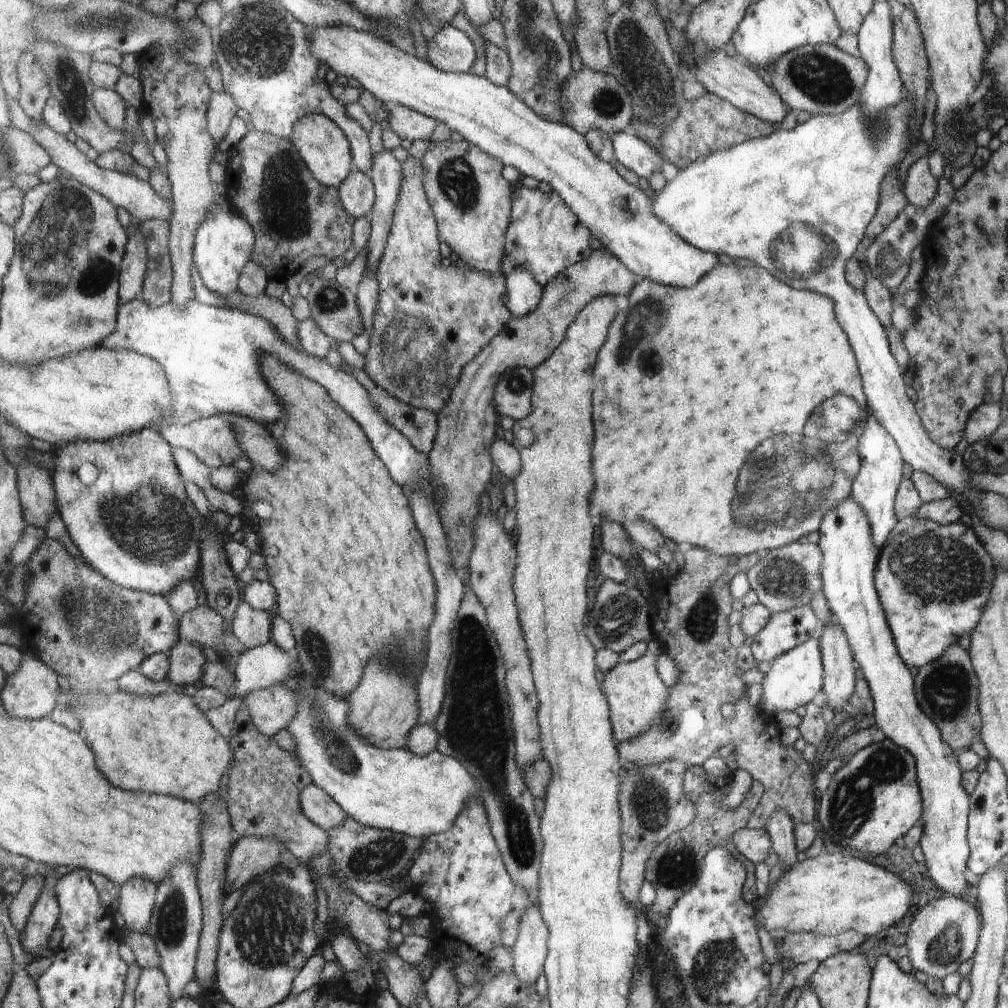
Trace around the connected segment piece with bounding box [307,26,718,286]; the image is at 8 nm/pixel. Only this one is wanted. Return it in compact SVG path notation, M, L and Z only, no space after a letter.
M307 26L308 28L308 48L312 50L312 56L316 56L316 60L319 60L320 63L327 64L330 69L334 70L337 75L343 74L348 78L354 78L360 82L361 89L368 90L371 94L374 94L374 97L378 101L382 101L385 104L389 105L402 105L415 110L416 112L424 113L426 116L432 117L437 122L444 122L446 126L450 127L451 132L458 132L463 138L464 141L470 142L470 144L475 144L478 148L483 149L485 153L488 153L488 156L493 156L498 160L501 160L504 165L510 165L519 170L522 174L522 177L532 176L536 180L548 182L552 186L552 191L558 193L564 202L568 205L568 208L576 214L578 220L590 231L592 237L600 240L600 242L607 248L624 266L628 267L628 270L634 274L634 276L642 276L642 278L648 278L656 284L663 284L664 286L694 286L708 270L712 270L716 264L718 264L718 256L714 253L704 252L695 246L692 246L688 241L682 240L679 234L676 234L670 226L666 226L662 220L658 220L652 212L652 201L639 186L629 184L618 172L612 168L607 161L600 160L597 157L587 143L586 136L583 133L577 133L575 128L572 128L571 124L568 122L556 122L553 120L545 120L544 117L539 116L534 109L530 108L527 104L524 104L523 100L520 100L511 89L508 87L501 87L500 85L492 84L492 81L489 81L486 77L480 77L478 75L473 75L470 72L466 73L454 73L449 71L443 71L439 68L436 68L435 65L430 64L427 60L416 57L416 55L411 51L405 53L403 50L368 34L368 32L358 32L354 28L348 28L348 26L322 26L322 28L312 28L312 26Z

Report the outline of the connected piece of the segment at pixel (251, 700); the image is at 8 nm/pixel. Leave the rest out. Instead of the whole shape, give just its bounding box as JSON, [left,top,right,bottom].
[244,684,298,738]

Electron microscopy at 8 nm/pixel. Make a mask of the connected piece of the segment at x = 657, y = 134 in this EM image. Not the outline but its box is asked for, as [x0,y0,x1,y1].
[632,93,774,172]

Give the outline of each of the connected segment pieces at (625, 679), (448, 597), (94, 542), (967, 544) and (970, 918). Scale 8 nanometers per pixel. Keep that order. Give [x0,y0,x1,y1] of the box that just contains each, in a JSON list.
[[601,638,668,742],[406,490,465,725],[53,426,205,596],[876,515,996,669],[907,893,982,979]]

